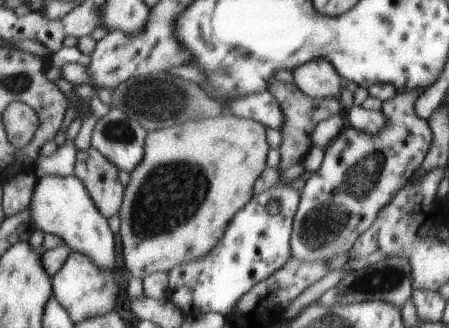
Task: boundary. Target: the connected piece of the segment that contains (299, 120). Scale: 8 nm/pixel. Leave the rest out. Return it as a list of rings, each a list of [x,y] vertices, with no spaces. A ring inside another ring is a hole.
[[[269,79],[267,81],[267,89],[275,97],[279,107],[281,107],[281,113],[283,113],[283,127],[279,129],[281,133],[281,169],[288,169],[294,164],[301,164],[306,153],[309,153],[309,149],[313,147],[311,143],[311,133],[317,125],[333,115],[337,115],[342,111],[342,104],[339,97],[321,97],[313,98],[304,95],[295,84],[285,83],[283,81],[277,81],[277,79]]]

